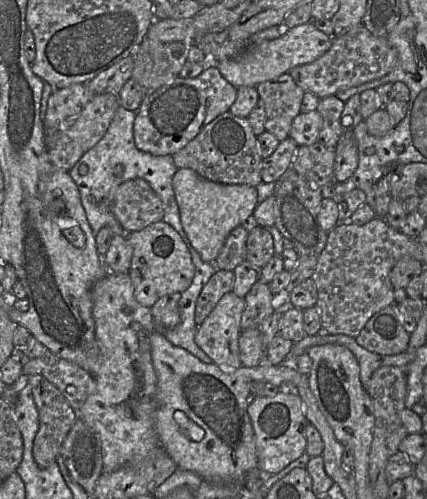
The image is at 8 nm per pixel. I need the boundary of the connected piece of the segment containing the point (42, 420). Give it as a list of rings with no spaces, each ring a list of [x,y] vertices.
[[[41,375],[27,377],[39,416],[39,429],[33,441],[32,454],[40,468],[48,468],[57,461],[63,441],[76,422],[78,414],[72,409],[59,389]]]

